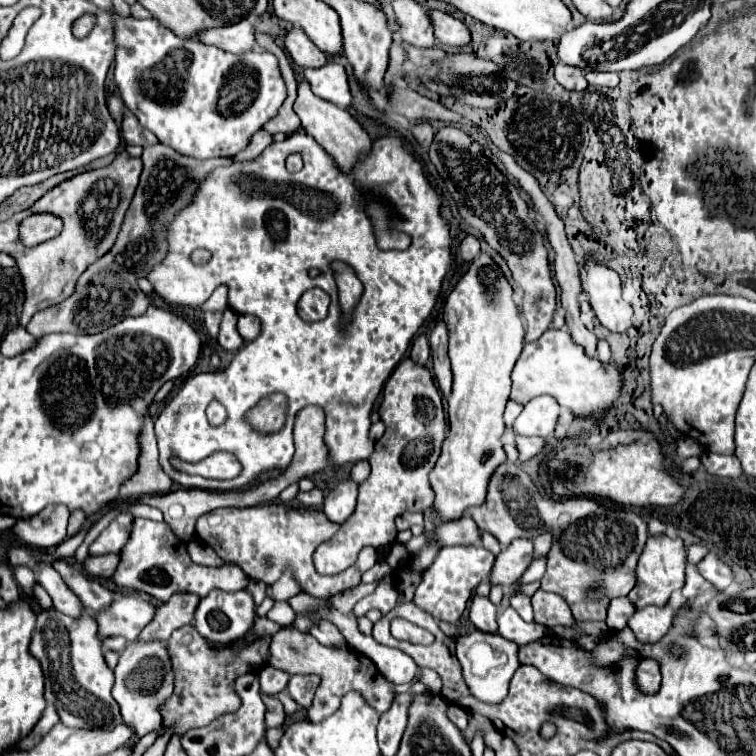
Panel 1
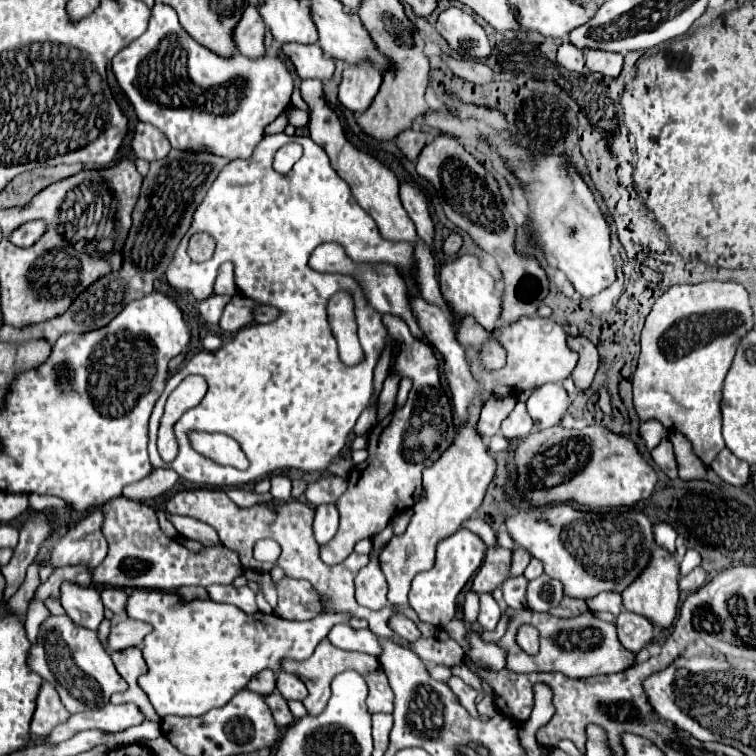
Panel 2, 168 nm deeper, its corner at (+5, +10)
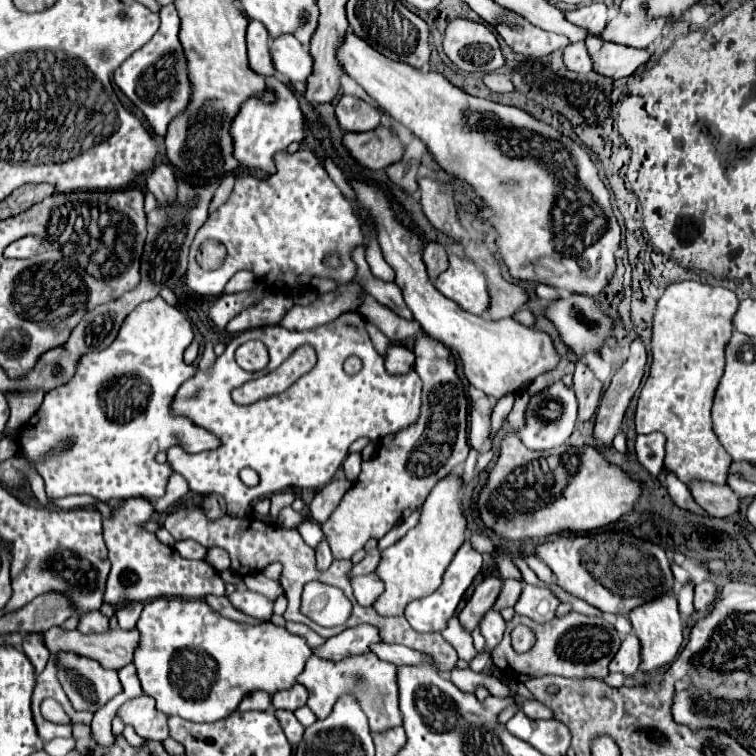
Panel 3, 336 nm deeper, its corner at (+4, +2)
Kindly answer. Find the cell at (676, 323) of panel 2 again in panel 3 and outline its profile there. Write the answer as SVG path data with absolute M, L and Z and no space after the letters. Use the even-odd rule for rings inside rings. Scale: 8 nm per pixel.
M675 282L669 284L663 296L657 302L655 320L653 320L653 340L651 340L651 352L653 352L653 364L651 374L641 390L637 410L635 410L635 426L637 432L649 434L649 432L661 432L667 438L667 456L665 456L665 468L673 472L681 482L687 486L695 480L699 482L711 482L711 484L725 484L727 482L727 470L731 466L731 456L727 456L725 448L719 444L713 426L711 426L711 406L713 396L719 386L719 380L723 376L725 366L725 346L733 332L733 314L737 312L739 300L735 292L723 288L723 286L709 286L703 282Z

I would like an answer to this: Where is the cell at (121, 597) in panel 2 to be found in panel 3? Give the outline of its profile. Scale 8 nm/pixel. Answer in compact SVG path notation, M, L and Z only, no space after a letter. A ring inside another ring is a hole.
M127 604L123 608L117 610L117 618L119 618L119 628L121 630L131 630L137 626L137 620L141 616L143 604Z

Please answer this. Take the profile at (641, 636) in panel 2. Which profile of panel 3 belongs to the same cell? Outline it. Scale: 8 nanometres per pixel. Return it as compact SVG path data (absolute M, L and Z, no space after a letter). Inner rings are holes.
M629 634L619 652L615 654L615 658L611 660L609 664L609 670L611 672L621 672L623 676L633 676L637 672L637 666L639 666L639 640L635 634Z

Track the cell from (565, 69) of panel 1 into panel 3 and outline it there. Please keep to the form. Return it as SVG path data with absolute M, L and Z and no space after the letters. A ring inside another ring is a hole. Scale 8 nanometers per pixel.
M577 42L577 44L569 44L563 52L565 56L565 66L571 70L571 72L581 72L581 74L587 74L593 70L593 60L585 48L585 42Z

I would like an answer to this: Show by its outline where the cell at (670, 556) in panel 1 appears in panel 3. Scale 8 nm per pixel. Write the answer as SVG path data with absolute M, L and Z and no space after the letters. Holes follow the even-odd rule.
M665 594L659 600L647 602L635 610L631 610L629 620L633 624L633 630L641 642L641 664L639 670L653 672L663 668L665 664L671 664L681 648L683 642L683 620L677 610L677 600L673 594Z

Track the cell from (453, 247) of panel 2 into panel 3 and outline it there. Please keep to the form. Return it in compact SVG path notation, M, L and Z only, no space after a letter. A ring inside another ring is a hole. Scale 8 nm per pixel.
M429 242L425 246L425 252L423 252L423 262L427 266L427 272L431 278L437 278L447 266L447 254L445 254L445 248L441 244L435 244L435 242Z

